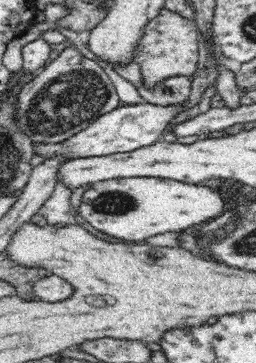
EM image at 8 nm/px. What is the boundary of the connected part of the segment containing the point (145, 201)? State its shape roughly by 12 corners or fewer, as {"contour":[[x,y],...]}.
{"contour":[[162,178],[89,187],[79,215],[145,240],[211,222],[218,189]]}

